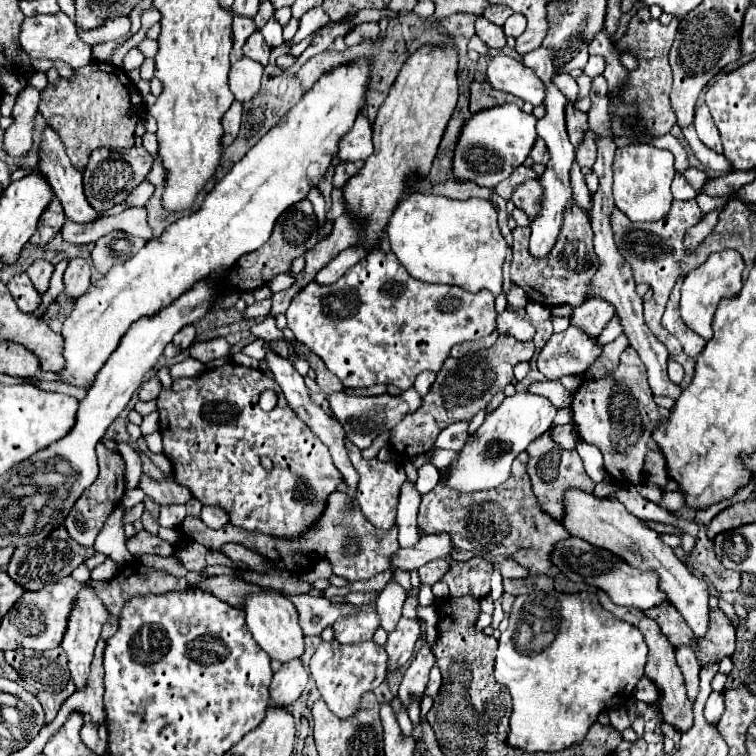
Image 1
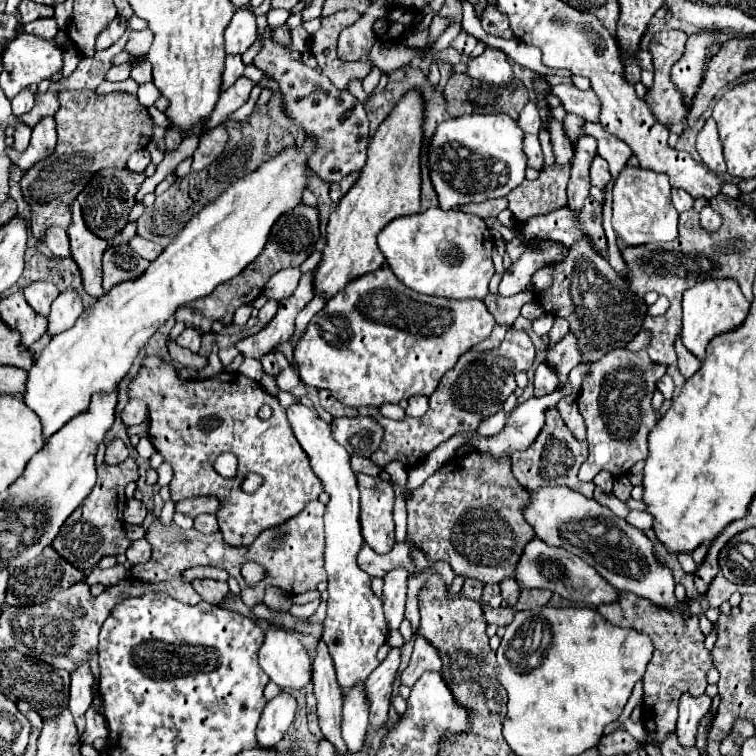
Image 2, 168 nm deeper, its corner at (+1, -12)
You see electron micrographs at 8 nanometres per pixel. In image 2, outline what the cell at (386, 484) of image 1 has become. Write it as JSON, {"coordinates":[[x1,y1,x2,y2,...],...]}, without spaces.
{"coordinates":[[357,474,361,492,361,534,363,540,377,552,387,554,395,544,393,524,393,484,381,478]]}

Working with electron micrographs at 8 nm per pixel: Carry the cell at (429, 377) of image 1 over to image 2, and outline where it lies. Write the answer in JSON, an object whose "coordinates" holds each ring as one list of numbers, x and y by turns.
{"coordinates":[[413,396,413,398,409,398,405,414,413,416,413,418,419,418,423,412,427,412,427,398,425,396]]}

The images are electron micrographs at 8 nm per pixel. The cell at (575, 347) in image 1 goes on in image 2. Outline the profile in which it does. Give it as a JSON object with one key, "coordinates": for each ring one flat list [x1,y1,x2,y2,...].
{"coordinates":[[539,364,535,370,535,392,533,396,545,396,557,388,557,376,547,364]]}

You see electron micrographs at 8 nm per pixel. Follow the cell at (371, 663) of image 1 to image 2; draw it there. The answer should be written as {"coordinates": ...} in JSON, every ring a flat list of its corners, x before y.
{"coordinates":[[357,684,347,696,343,696,343,738,349,752,359,752,367,734,369,704,365,700,365,686]]}

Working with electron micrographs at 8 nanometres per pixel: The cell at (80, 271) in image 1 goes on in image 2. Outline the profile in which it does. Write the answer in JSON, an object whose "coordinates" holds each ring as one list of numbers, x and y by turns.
{"coordinates":[[67,290,67,292,59,294,51,306,47,334,55,336,55,334,71,328,75,324,75,320,81,316,81,312,83,312,83,302,75,290]]}

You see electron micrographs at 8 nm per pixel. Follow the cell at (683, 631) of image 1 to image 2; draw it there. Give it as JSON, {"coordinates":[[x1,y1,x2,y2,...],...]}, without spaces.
{"coordinates":[[619,592,617,602,603,604,597,610,611,624,635,628,651,636,653,640,655,650,653,650,653,656,647,664,647,672,643,678,645,682,645,696,643,696,645,742,643,744,659,747,675,729,681,694,689,692,691,696,699,696,707,688,705,674,709,668,713,668,713,662,709,662,709,652,703,646,705,636,699,628,699,616,697,614,685,616,683,604,677,604,675,608,669,610,669,608,655,606,651,600,635,596,631,592]]}

